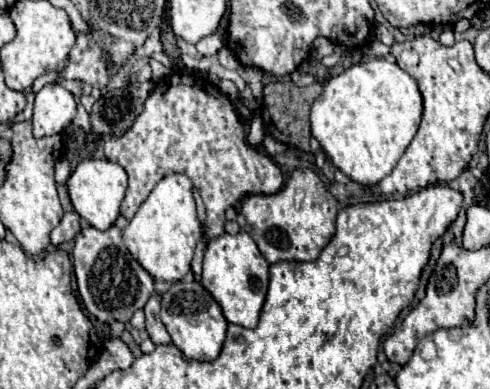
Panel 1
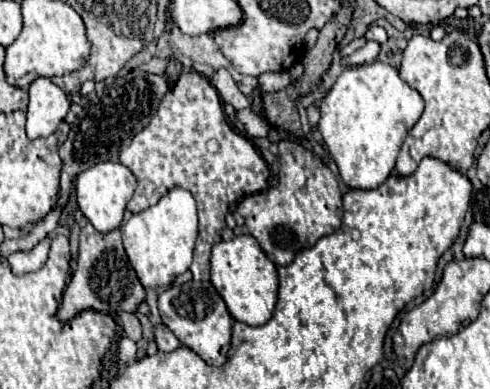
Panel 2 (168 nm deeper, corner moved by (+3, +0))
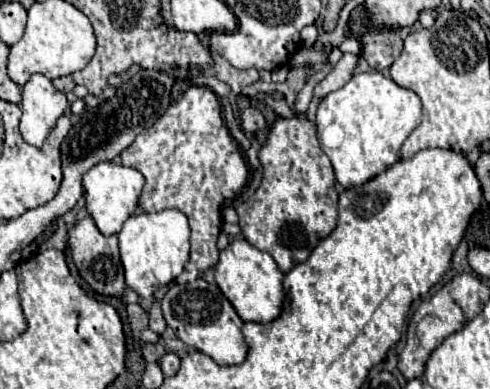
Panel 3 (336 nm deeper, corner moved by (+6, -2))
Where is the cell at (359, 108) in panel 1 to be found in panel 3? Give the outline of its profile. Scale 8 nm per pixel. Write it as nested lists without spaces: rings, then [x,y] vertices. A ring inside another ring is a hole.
[[[380,72],[354,74],[346,86],[342,86],[340,90],[330,92],[326,98],[322,98],[322,102],[318,106],[318,114],[316,114],[320,146],[332,160],[334,176],[344,188],[360,186],[360,184],[368,182],[370,178],[378,176],[380,172],[384,172],[396,160],[400,160],[402,142],[420,122],[422,122],[422,104],[420,104],[420,98],[416,96],[416,92],[398,86],[392,78],[386,78]]]

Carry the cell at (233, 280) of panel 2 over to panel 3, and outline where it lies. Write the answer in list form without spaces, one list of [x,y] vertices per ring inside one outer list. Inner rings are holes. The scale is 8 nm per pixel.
[[[232,240],[226,250],[220,252],[220,260],[216,264],[214,278],[222,294],[232,302],[238,316],[244,322],[272,322],[280,316],[284,304],[284,274],[268,252],[254,248],[246,240]]]

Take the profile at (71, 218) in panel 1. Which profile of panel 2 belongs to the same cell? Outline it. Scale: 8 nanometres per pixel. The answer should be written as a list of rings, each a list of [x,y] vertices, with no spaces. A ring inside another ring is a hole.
[[[47,236],[39,244],[35,244],[31,250],[17,250],[17,252],[13,252],[7,258],[9,264],[11,264],[11,268],[13,268],[13,272],[15,274],[25,274],[25,272],[39,270],[45,264],[45,260],[39,260],[39,256],[47,254],[49,246],[51,246],[51,238]]]

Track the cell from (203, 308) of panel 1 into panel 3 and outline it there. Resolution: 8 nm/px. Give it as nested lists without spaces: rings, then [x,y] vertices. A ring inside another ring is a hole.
[[[198,278],[188,284],[174,284],[162,298],[162,312],[166,318],[166,324],[176,332],[176,336],[214,358],[214,362],[222,366],[230,364],[242,364],[248,354],[248,344],[242,334],[242,320],[236,314],[234,306],[228,302],[228,298],[220,292],[216,284],[206,282],[204,278]]]

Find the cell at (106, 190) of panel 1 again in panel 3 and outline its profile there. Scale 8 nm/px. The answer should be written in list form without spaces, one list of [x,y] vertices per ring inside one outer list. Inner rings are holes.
[[[100,162],[96,164],[86,176],[84,176],[84,190],[86,190],[86,208],[90,212],[90,216],[94,218],[98,230],[104,236],[110,234],[118,234],[122,230],[122,224],[134,214],[134,210],[138,208],[138,200],[140,200],[140,192],[144,186],[144,176],[134,170],[134,168],[126,168],[122,164],[114,164],[114,162]]]

